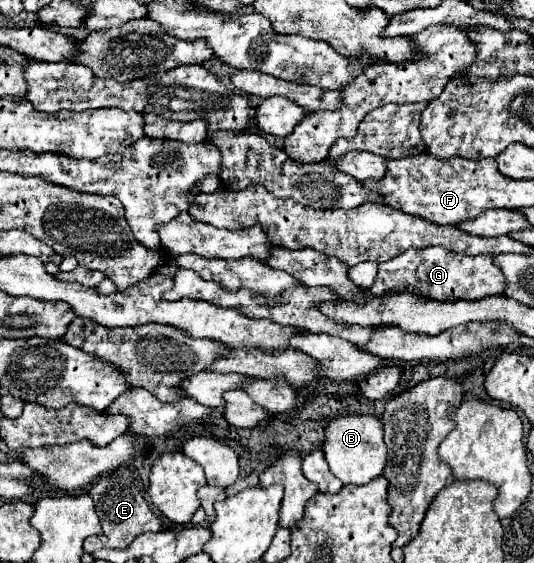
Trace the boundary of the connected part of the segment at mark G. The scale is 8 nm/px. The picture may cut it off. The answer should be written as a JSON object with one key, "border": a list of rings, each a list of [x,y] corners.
{"border":[[[410,248],[408,252],[378,264],[376,282],[370,288],[372,294],[404,290],[416,290],[434,300],[480,300],[484,296],[504,292],[504,274],[488,254],[464,256],[458,252],[448,252],[448,248]]]}

